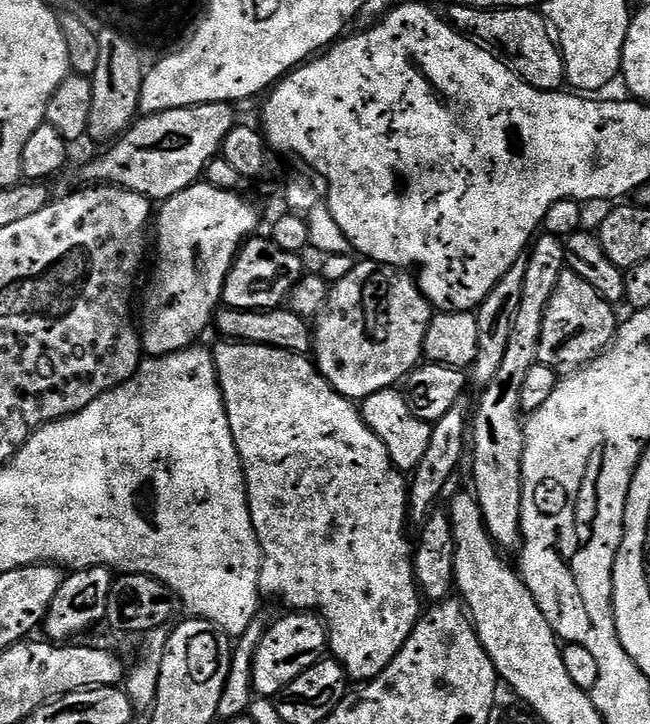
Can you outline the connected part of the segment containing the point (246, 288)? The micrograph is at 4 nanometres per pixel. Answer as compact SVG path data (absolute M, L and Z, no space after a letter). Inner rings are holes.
M271 239L243 241L242 247L224 283L223 303L230 308L252 308L262 312L266 308L279 308L287 301L293 286L305 275L306 268L301 257L294 252L282 250Z

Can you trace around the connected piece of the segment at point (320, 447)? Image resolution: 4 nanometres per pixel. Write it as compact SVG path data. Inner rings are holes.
M225 339L224 344L220 344L217 348L211 349L212 357L214 358L214 366L216 367L216 377L220 383L220 393L224 399L224 409L228 415L230 422L230 430L234 434L234 446L240 455L240 464L244 468L244 485L248 487L248 509L250 510L250 518L252 525L256 531L256 537L260 543L260 590L265 597L277 596L282 603L285 604L285 609L295 610L298 612L311 612L318 614L320 619L324 621L328 629L328 647L331 659L338 661L344 672L352 682L367 682L372 680L378 674L382 674L382 670L386 670L386 666L390 666L390 662L402 650L402 646L406 642L406 638L410 638L410 634L414 630L414 626L420 621L422 615L422 597L416 586L416 575L412 569L412 558L414 548L410 543L410 536L404 533L404 527L409 527L410 521L408 518L408 486L409 481L406 479L405 473L394 466L394 462L390 458L390 454L386 454L386 446L382 446L382 442L378 442L378 434L374 434L374 430L370 430L370 426L366 426L363 416L360 415L360 409L353 401L348 400L342 394L338 394L331 386L330 382L326 382L326 378L318 369L315 363L307 355L299 352L291 352L290 350L282 350L274 346L262 346L261 344L243 344L241 340Z

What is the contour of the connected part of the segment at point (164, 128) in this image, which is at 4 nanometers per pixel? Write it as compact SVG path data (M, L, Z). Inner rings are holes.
M199 104L178 110L144 114L111 145L109 152L93 158L76 172L77 185L115 186L163 202L197 183L205 175L208 161L217 159L226 134L237 123L233 105Z

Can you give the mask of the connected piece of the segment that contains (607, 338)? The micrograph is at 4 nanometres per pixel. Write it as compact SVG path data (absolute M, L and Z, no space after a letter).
M566 270L558 278L558 286L554 286L554 294L550 294L550 302L546 306L546 314L542 318L542 334L538 342L537 361L551 368L563 370L571 374L599 356L616 336L618 319L609 301L603 300L576 272Z

